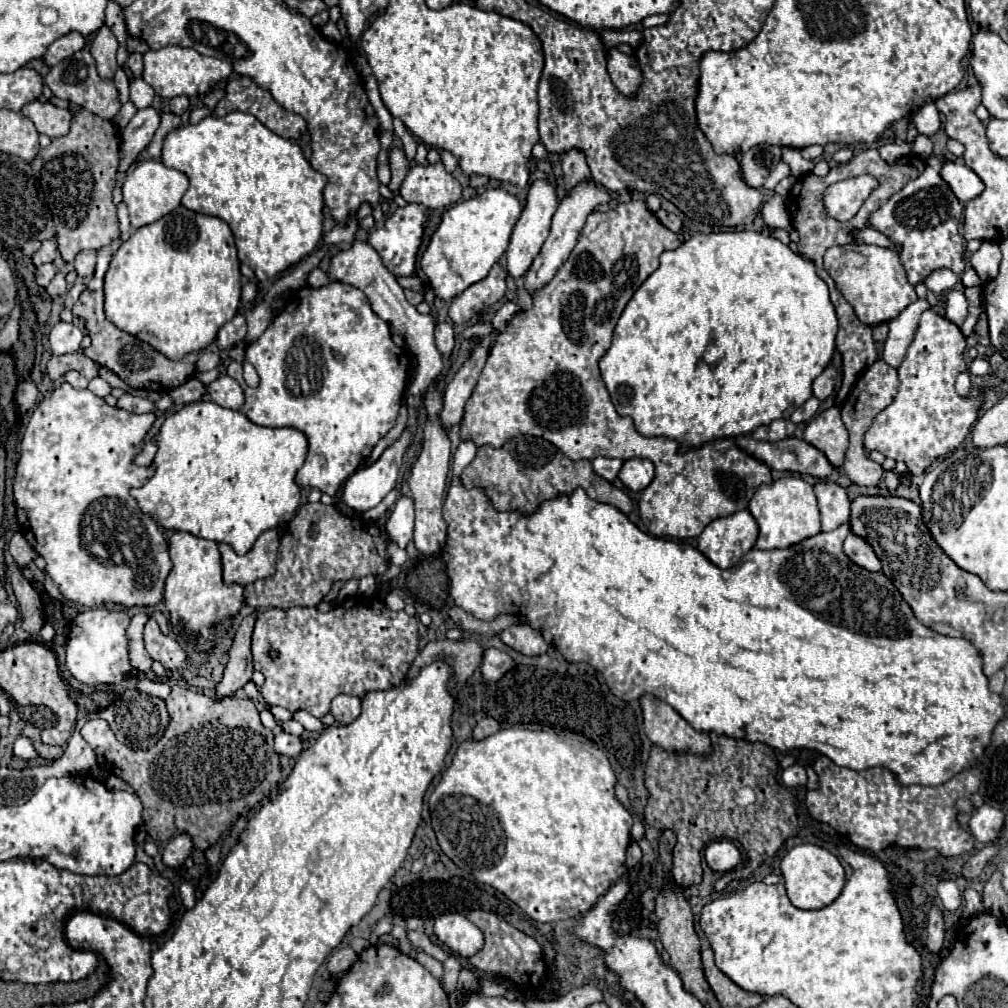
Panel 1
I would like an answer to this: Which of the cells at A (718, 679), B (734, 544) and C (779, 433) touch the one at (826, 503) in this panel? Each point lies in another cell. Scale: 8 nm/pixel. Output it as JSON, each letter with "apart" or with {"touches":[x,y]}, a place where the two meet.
{"A":{"touches":[836,528]},"B":"apart","C":"apart"}

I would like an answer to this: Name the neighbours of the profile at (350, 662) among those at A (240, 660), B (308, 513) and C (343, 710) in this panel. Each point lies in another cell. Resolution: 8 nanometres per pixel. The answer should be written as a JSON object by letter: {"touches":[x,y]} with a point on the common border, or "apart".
{"A":{"touches":[251,641]},"B":{"touches":[288,608]},"C":{"touches":[343,693]}}

